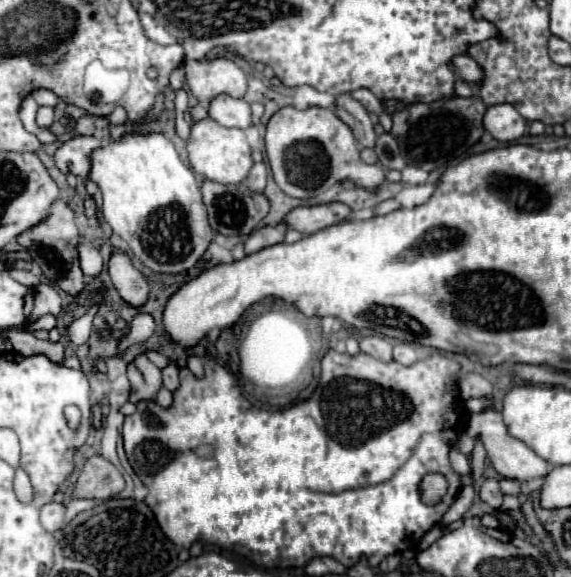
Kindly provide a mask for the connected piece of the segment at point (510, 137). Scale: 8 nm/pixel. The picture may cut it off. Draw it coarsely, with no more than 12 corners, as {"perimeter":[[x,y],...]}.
{"perimeter":[[511,104],[487,108],[483,126],[495,140],[513,142],[527,122]]}

